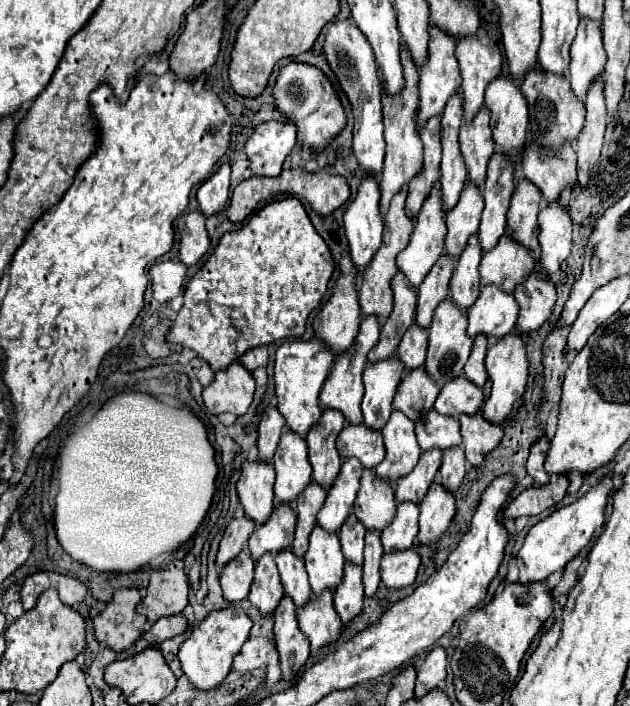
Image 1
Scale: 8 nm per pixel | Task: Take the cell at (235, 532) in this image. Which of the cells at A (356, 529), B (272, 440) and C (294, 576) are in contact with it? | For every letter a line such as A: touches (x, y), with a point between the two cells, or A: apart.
A: apart
B: apart
C: apart

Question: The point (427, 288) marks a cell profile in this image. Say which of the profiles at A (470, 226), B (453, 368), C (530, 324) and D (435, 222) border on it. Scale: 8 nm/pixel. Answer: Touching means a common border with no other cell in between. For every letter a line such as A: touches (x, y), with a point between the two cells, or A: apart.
A: touches (449, 257)
B: touches (435, 309)
C: apart
D: touches (429, 269)

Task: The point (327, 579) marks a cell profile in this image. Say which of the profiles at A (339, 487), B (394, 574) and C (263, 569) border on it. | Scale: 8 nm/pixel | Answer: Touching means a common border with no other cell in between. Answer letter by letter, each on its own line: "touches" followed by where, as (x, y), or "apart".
A: touches (326, 530)
B: apart
C: apart

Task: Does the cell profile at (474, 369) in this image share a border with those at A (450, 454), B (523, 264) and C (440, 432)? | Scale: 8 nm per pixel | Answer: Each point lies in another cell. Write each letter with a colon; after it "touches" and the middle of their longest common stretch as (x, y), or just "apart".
A: apart
B: apart
C: apart

